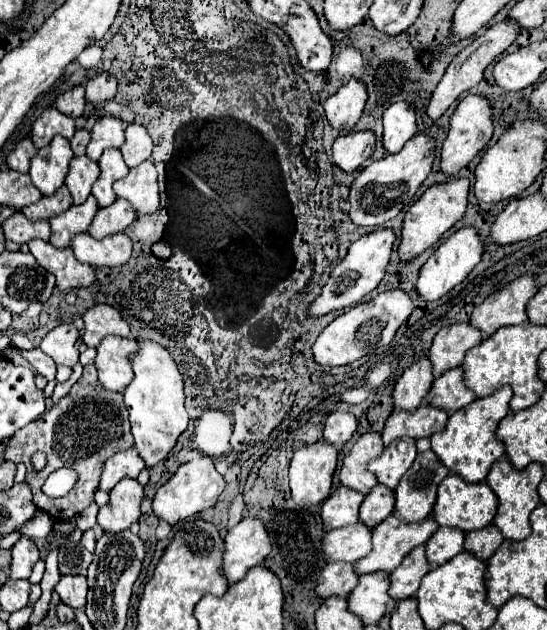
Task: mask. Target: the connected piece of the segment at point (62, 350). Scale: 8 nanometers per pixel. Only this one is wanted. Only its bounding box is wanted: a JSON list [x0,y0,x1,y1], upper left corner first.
[41,323,79,367]

